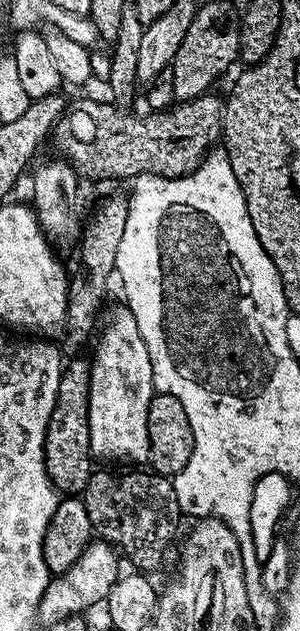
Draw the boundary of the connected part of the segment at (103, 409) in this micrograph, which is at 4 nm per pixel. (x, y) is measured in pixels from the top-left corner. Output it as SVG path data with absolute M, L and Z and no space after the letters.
M120 304L110 316L110 324L105 328L89 367L91 382L88 387L87 417L90 418L90 446L93 459L97 461L136 466L138 462L147 463L149 456L149 406L156 395L153 386L153 367L150 352L142 340L137 319L127 305Z

